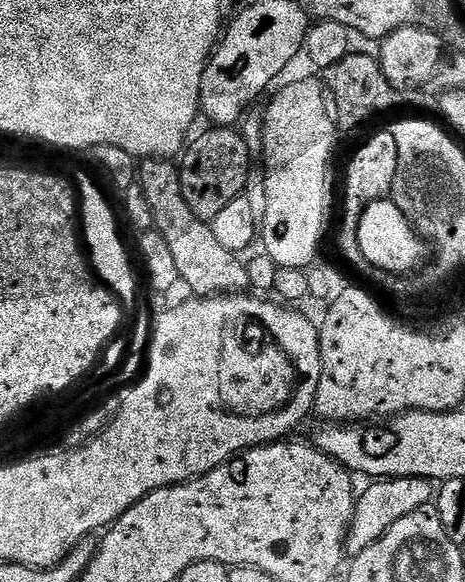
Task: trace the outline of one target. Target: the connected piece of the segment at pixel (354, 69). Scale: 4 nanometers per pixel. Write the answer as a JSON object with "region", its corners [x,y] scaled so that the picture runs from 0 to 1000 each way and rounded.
{"region":[[[755,89],[727,110],[690,124],[690,137],[710,158],[720,187],[720,208],[731,225],[759,223],[785,206],[862,180],[869,160],[847,151],[822,124],[817,105],[802,95]]]}

